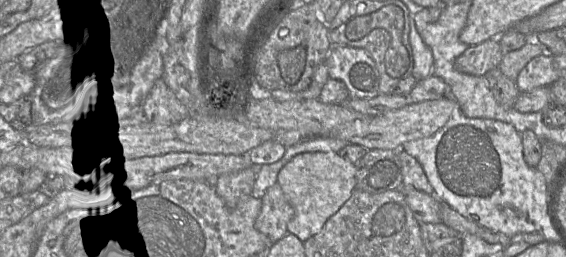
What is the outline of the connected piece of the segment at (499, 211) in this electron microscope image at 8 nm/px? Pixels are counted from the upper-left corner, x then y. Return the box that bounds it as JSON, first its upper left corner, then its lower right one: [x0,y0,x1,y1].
[402,105,550,238]

